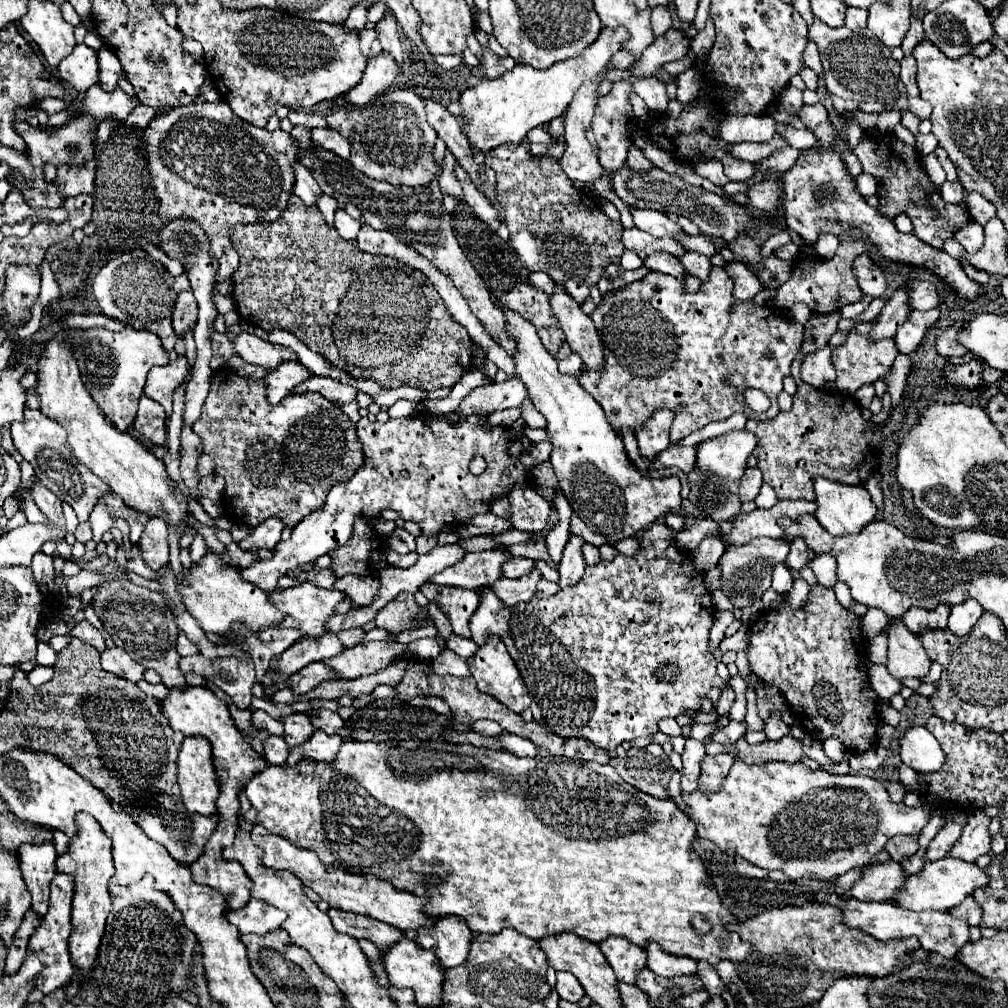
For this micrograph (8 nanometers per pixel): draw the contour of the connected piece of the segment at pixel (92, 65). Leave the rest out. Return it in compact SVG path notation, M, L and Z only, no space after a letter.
M76 44L74 52L62 60L58 66L62 80L74 86L74 90L84 92L98 84L98 54L86 44Z

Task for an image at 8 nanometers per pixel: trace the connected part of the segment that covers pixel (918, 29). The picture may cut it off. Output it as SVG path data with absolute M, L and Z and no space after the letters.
M916 16L910 18L910 30L906 32L904 36L904 44L902 44L902 50L904 54L912 54L914 46L918 46L920 42L924 42L926 36L924 36L924 30L922 30L922 20L918 20Z

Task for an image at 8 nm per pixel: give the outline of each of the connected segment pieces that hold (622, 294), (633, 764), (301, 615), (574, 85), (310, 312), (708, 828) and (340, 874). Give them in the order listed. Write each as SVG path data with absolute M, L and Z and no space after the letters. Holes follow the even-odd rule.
M714 266L710 278L696 294L686 294L682 290L682 282L684 280L662 272L650 272L646 278L602 298L592 320L604 344L606 364L604 370L598 372L580 372L582 376L578 380L582 388L602 406L616 432L622 428L634 430L650 418L650 412L670 408L674 412L670 428L672 444L714 420L730 418L734 412L744 412L754 420L766 420L766 416L774 418L780 412L776 398L782 392L782 378L790 374L790 364L802 344L804 326L780 314L776 306L758 306L754 302L742 304L740 300L734 300L732 278L724 268ZM746 388L762 390L770 398L770 408L766 412L752 412L744 402Z
M660 744L630 748L624 756L616 756L608 764L624 782L632 784L636 790L654 798L668 798L666 788L674 770Z
M304 582L286 590L276 588L268 600L284 614L278 628L300 628L304 634L320 638L326 632L326 620L334 614L336 604L344 600L344 594Z
M624 27L616 30L604 28L598 40L590 44L578 58L556 62L546 70L534 70L528 64L518 64L514 70L496 80L486 78L474 88L464 90L460 96L460 118L464 124L462 134L466 136L468 144L478 152L488 152L500 144L520 144L528 130L562 116L566 106L572 102L574 90L578 90L582 82L602 74L610 56L620 50L620 42L627 37L628 31Z
M290 194L290 200L288 200L288 206L286 210L282 212L282 216L274 222L256 222L256 224L236 224L230 228L230 240L232 240L232 246L234 250L238 252L240 256L240 266L238 270L234 272L232 280L234 280L234 290L232 290L232 296L234 296L234 306L240 314L242 320L254 324L254 326L260 326L264 330L270 330L270 328L284 328L288 332L292 332L298 340L302 340L312 352L318 352L322 354L332 366L348 372L350 376L354 378L370 378L374 380L380 388L398 388L398 386L414 386L414 388L424 388L424 390L436 390L436 388L452 388L464 374L464 370L472 368L472 356L470 356L470 336L466 332L464 326L460 326L452 314L448 312L444 300L440 298L440 294L436 292L434 284L428 282L428 278L416 270L416 274L412 274L408 270L406 264L394 260L394 258L388 258L388 256L372 256L368 252L362 252L358 250L356 246L356 240L344 240L340 238L340 234L336 232L336 228L328 228L320 210L314 206L306 206L302 204L302 200L298 200L298 196Z
M736 760L730 774L724 780L724 790L718 794L704 796L704 792L682 794L684 802L690 806L690 818L698 826L698 836L712 840L728 854L738 854L764 870L780 870L790 880L816 878L832 880L846 874L852 868L862 868L874 862L878 850L898 834L918 834L928 818L922 808L908 808L904 804L894 804L886 788L870 778L858 774L832 776L824 770L810 770L808 766L796 762L766 762L766 764L744 764Z
M262 830L262 834L258 834L254 838L254 842L258 846L264 848L264 865L268 868L276 868L276 870L288 870L302 880L302 884L306 884L308 888L312 888L324 902L328 902L332 908L340 908L346 912L354 912L354 914L362 914L362 916L370 916L376 920L382 920L386 924L392 924L400 930L418 930L420 926L426 924L434 924L432 918L428 918L422 912L422 906L428 902L426 898L418 898L410 892L398 892L390 882L380 880L374 874L366 874L366 876L358 876L358 874L348 874L344 870L326 870L322 866L322 862L318 860L315 852L310 850L300 850L294 848L288 840L282 840L280 836L274 836L266 830Z

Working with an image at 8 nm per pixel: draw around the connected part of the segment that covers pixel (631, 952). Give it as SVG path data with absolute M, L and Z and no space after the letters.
M608 936L598 946L606 956L608 964L612 966L616 978L620 982L634 984L638 970L642 970L642 966L646 964L644 948L630 944L626 938L620 938L620 936Z

